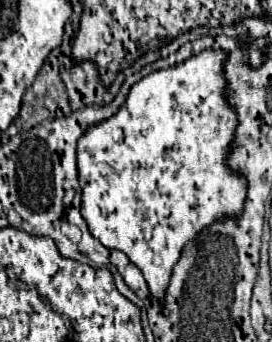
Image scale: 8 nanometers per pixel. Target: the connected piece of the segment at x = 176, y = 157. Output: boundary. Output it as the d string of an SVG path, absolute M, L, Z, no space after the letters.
M209 47L209 49L203 49L197 55L191 55L183 63L177 63L177 65L167 67L167 69L151 71L149 75L145 75L141 81L137 81L131 87L125 103L119 107L119 111L113 117L103 119L97 125L87 127L87 131L83 133L83 137L77 143L77 169L79 169L81 191L83 191L81 215L87 221L91 235L103 247L123 251L129 257L129 261L141 269L141 273L143 273L143 277L145 277L145 281L149 285L149 291L159 301L165 301L165 291L167 291L167 285L171 281L173 267L175 267L175 263L179 261L179 257L183 253L183 247L189 241L197 239L197 235L203 229L211 227L215 221L223 221L223 219L229 219L229 217L237 219L243 213L243 203L247 199L247 179L245 179L245 175L241 175L239 171L235 171L235 169L231 169L227 165L227 159L229 159L229 155L231 155L231 151L235 147L233 141L235 141L235 129L237 129L237 111L229 103L231 93L227 89L227 79L225 79L225 63L227 63L227 59L229 59L229 51Z

